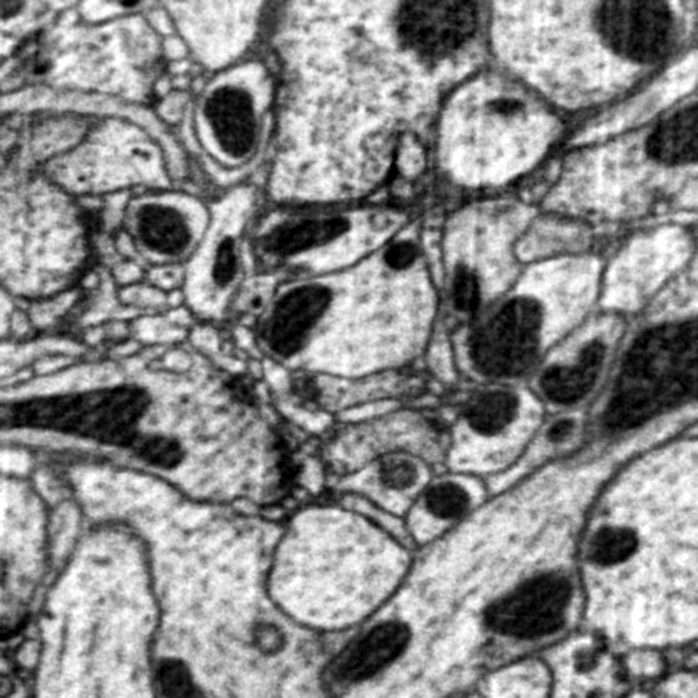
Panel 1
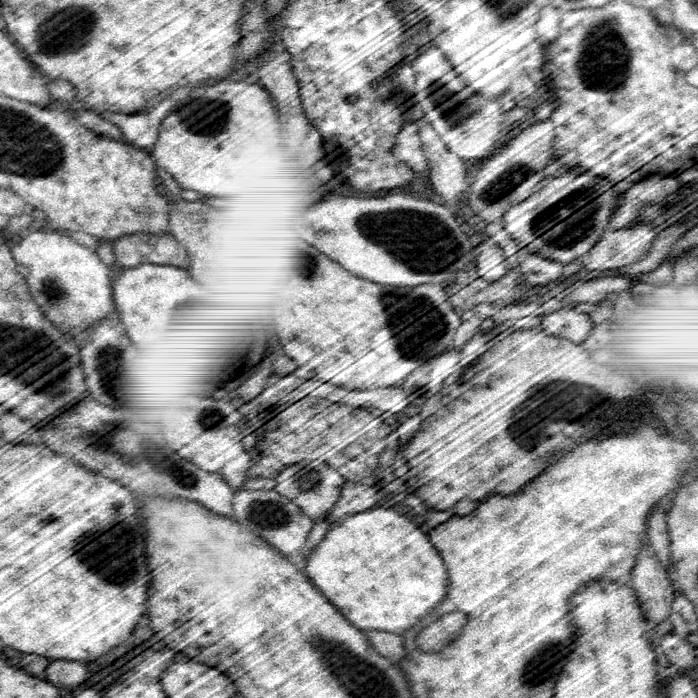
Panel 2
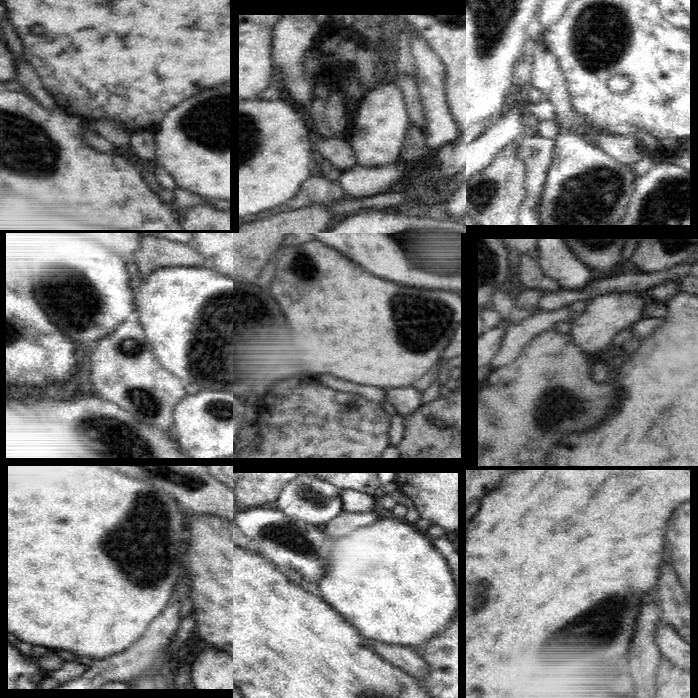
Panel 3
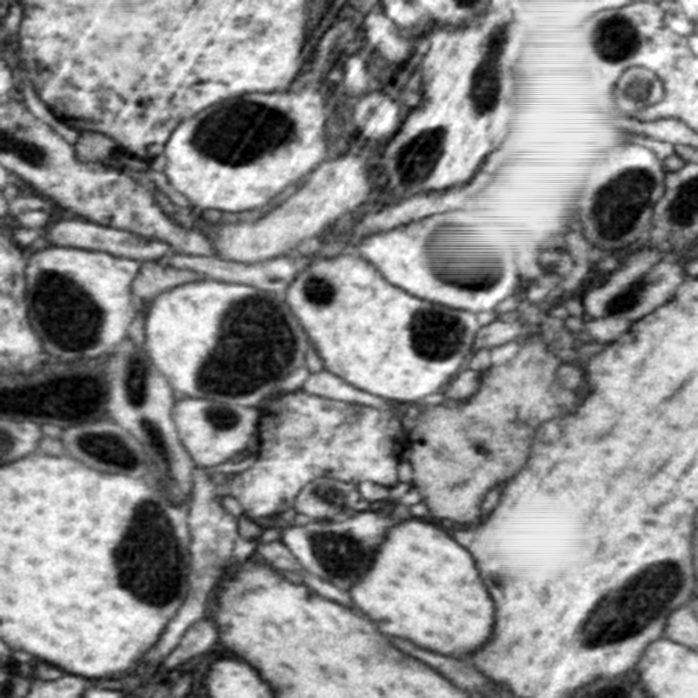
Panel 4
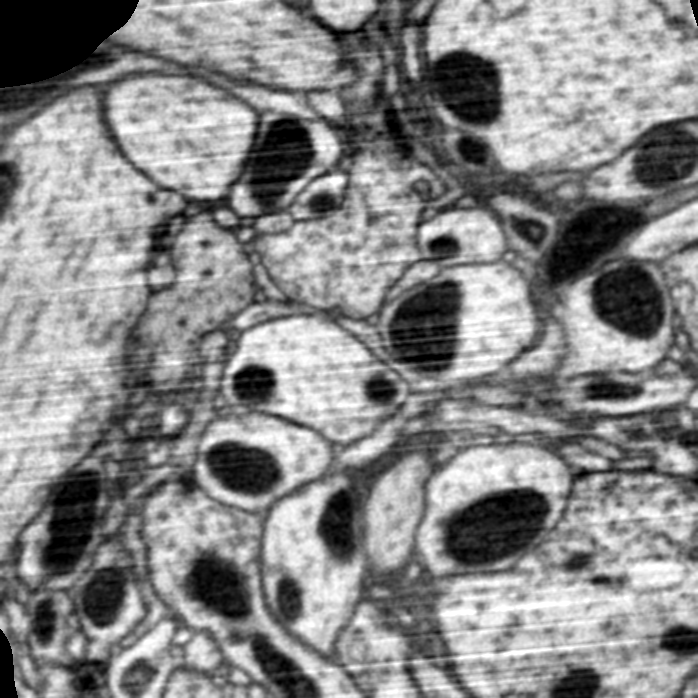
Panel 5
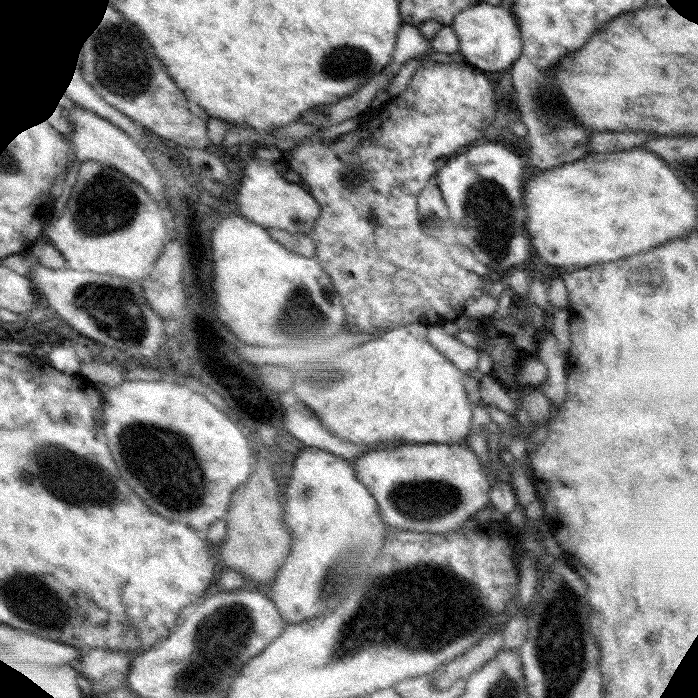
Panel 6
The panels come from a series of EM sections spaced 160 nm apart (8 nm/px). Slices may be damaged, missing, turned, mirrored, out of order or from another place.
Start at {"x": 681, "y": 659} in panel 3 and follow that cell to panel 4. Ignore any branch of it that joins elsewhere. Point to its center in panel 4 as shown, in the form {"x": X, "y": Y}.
{"x": 684, "y": 627}

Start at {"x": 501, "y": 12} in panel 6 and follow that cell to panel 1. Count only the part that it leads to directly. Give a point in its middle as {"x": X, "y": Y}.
{"x": 521, "y": 686}

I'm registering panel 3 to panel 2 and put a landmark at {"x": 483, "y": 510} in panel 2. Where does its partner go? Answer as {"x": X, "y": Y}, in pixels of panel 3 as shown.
{"x": 474, "y": 514}

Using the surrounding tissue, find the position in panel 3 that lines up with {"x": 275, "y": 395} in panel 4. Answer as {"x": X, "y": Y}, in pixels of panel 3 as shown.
{"x": 270, "y": 387}

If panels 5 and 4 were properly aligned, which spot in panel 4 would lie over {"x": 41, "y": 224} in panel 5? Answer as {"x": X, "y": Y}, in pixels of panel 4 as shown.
{"x": 611, "y": 553}

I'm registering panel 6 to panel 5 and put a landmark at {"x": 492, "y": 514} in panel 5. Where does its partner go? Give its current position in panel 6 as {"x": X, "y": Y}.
{"x": 157, "y": 455}

